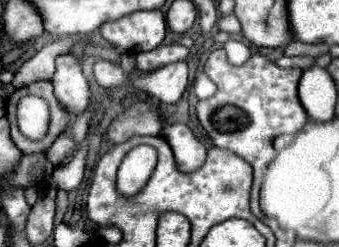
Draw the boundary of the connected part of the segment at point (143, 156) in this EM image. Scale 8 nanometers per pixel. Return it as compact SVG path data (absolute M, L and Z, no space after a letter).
M149 146L133 148L121 162L117 172L117 192L123 198L137 196L143 190L143 184L147 184L151 172L155 170L157 152Z

